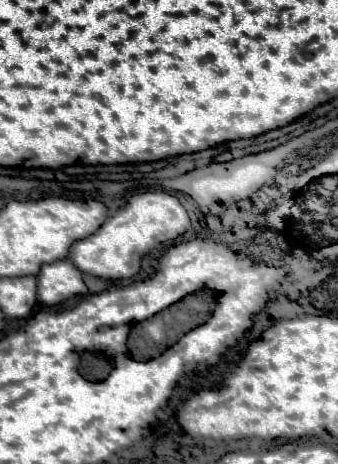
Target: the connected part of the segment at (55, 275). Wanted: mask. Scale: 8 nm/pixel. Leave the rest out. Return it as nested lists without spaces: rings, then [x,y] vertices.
[[[58,260],[40,268],[38,300],[46,306],[56,306],[70,300],[74,294],[86,294],[82,272],[72,266],[70,260]]]

